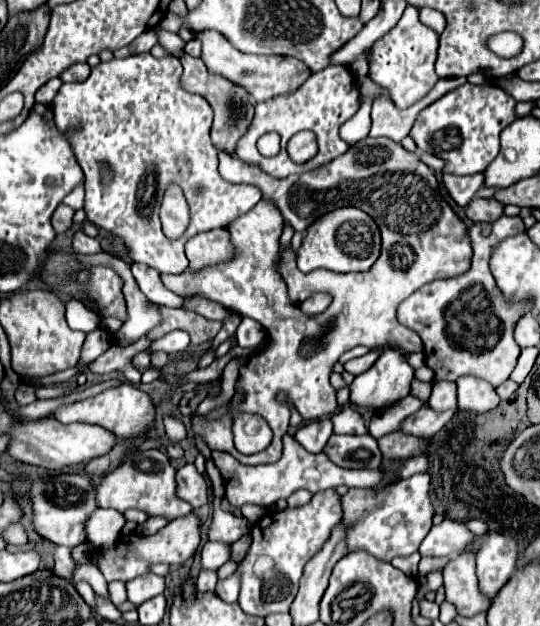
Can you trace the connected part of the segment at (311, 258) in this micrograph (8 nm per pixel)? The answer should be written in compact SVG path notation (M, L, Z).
M342 207L314 221L302 247L298 251L298 269L302 273L310 273L314 269L330 269L336 273L350 271L368 271L380 255L380 229L374 219L358 207Z

